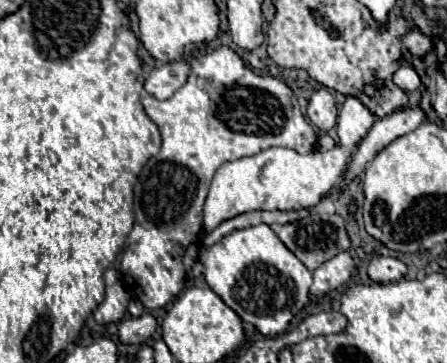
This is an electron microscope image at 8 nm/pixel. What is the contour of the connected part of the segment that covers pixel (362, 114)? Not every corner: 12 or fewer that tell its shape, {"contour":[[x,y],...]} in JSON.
{"contour":[[348,96],[336,148],[268,148],[222,164],[204,236],[252,210],[316,206],[376,116]]}

